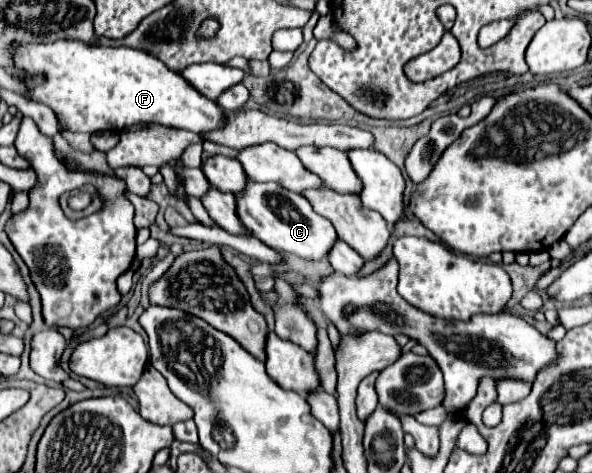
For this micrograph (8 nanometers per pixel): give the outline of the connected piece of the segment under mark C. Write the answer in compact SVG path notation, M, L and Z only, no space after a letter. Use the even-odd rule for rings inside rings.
M250 182L244 196L236 196L236 204L238 204L238 216L242 224L246 224L246 228L258 240L262 240L266 246L274 250L318 262L330 254L332 246L338 240L338 234L330 224L330 220L316 214L304 196L284 190L278 184ZM264 200L268 202L264 204Z

